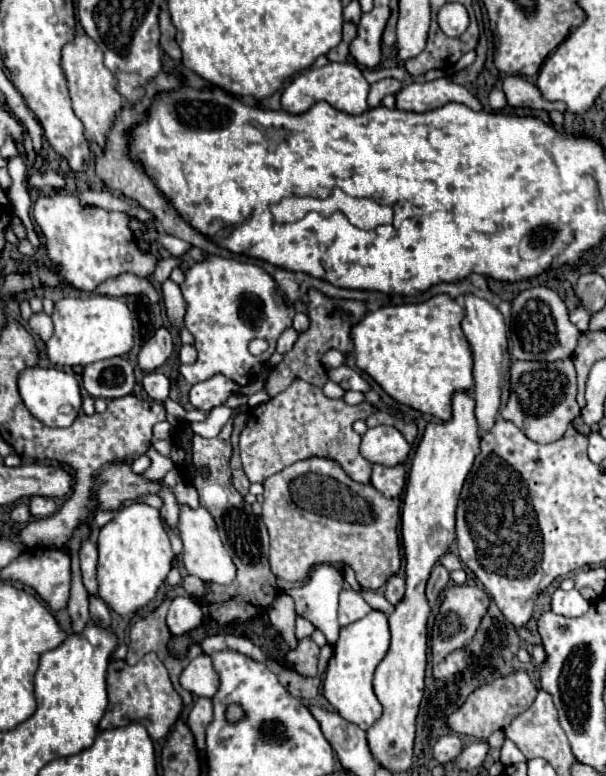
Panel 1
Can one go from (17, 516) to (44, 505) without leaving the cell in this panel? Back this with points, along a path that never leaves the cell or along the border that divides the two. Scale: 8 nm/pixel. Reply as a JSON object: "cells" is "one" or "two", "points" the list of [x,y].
{"cells":"two","points":[[28,501],[28,504],[30,506],[30,513],[33,515],[33,518]]}

